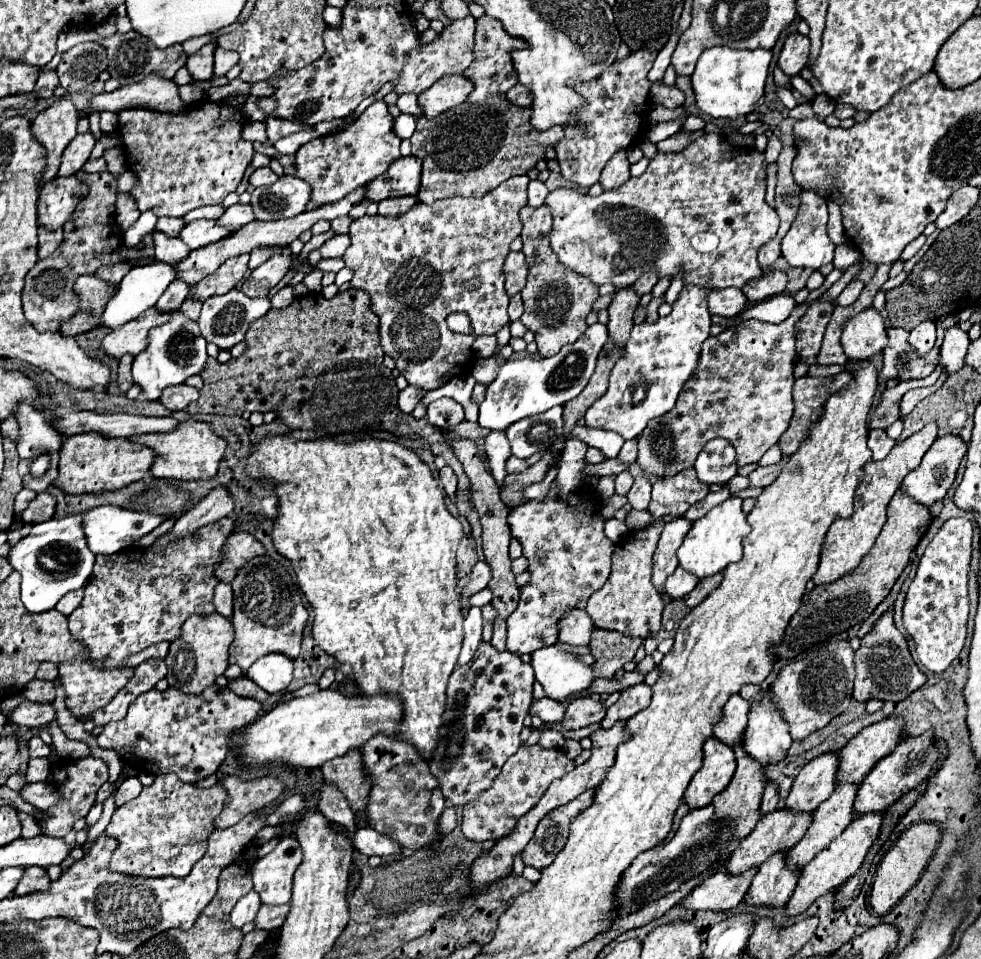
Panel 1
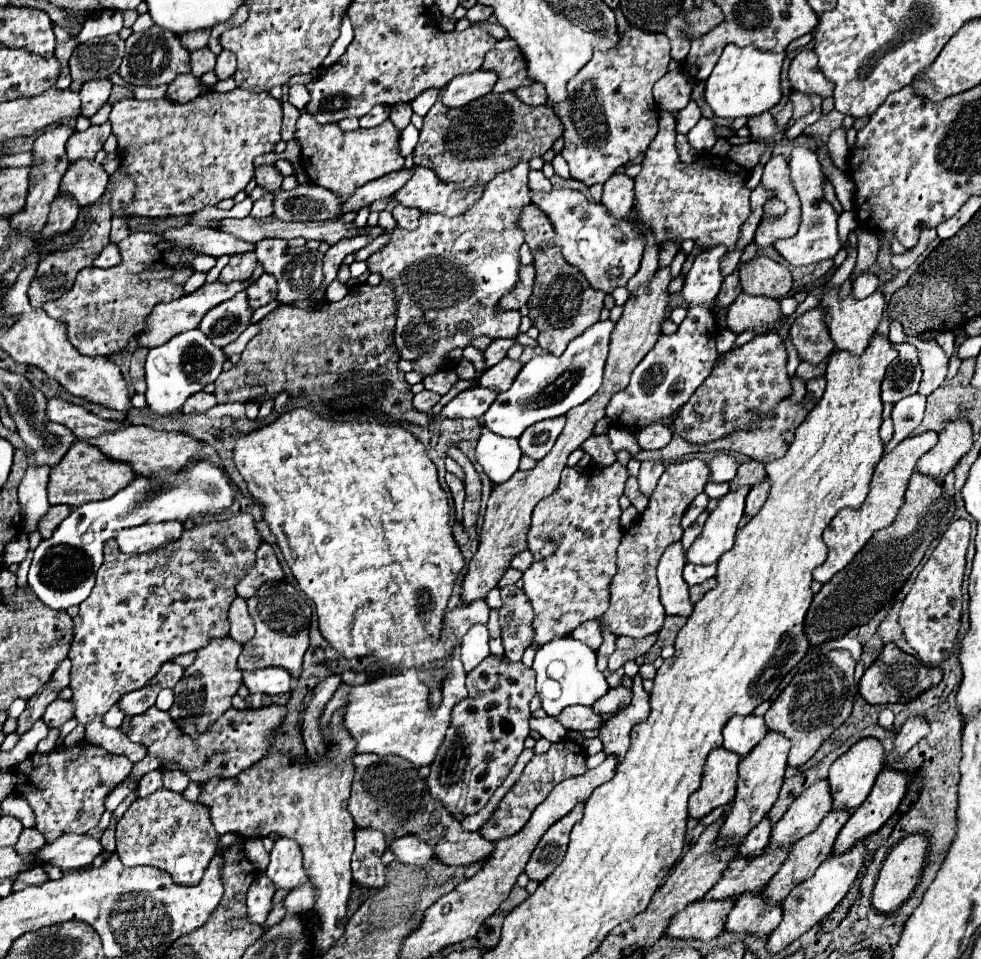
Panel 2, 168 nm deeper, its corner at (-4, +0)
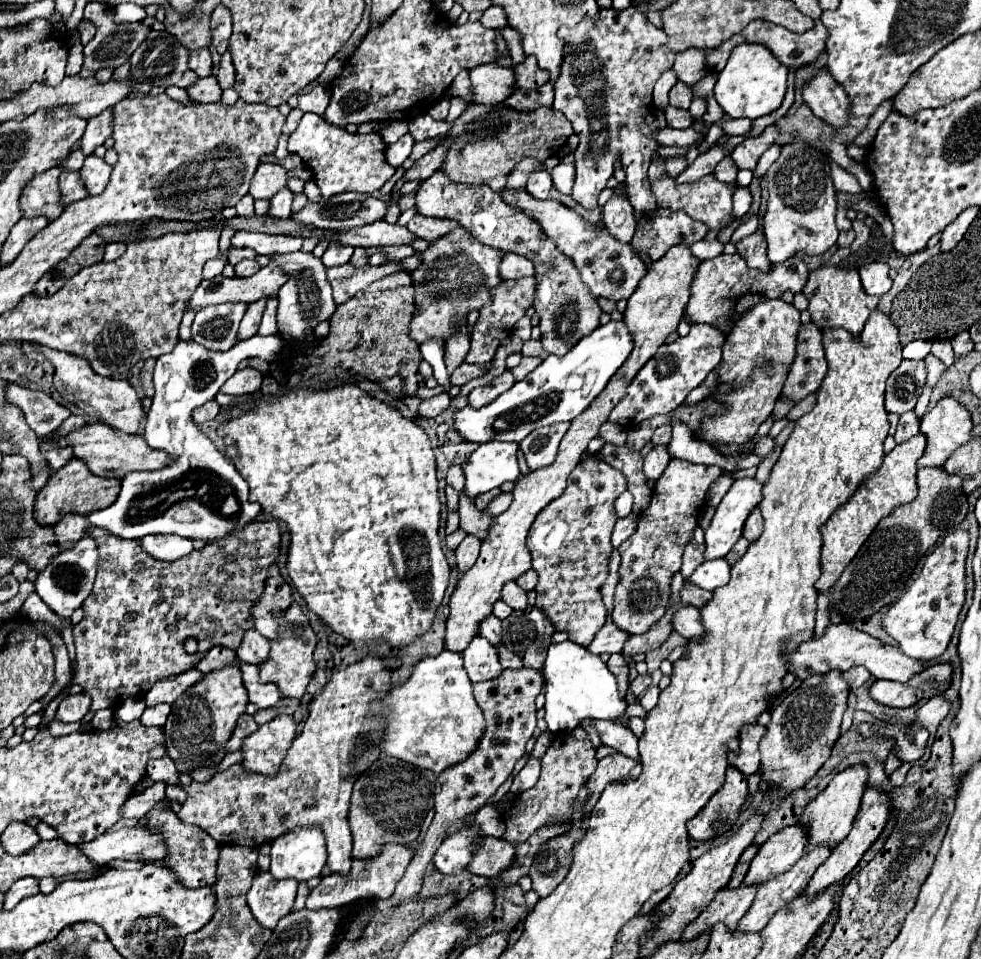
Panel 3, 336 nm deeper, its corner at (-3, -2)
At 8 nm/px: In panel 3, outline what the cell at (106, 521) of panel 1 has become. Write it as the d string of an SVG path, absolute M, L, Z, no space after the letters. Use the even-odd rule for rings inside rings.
M145 536L143 550L157 560L175 562L193 552L193 542L179 536Z

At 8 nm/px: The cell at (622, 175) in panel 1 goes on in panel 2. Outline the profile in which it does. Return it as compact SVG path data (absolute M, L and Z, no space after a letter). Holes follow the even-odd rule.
M614 174L604 182L602 204L616 218L628 216L634 198L634 180L626 174Z

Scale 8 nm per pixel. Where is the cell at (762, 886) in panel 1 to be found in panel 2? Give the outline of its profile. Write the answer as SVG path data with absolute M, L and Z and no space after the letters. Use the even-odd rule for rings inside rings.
M740 896L728 914L726 930L768 936L782 920L782 906L768 904L764 896Z

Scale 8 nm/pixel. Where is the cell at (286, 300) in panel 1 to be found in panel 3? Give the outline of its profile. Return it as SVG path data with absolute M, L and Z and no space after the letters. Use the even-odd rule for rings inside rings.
M293 252L293 254L283 254L283 256L273 256L273 258L291 276L291 280L283 284L277 292L277 300L279 300L277 328L279 328L279 334L287 342L299 344L305 340L307 330L315 330L317 324L329 320L337 308L331 294L331 286L325 276L327 268L323 266L321 258L315 258L313 254L305 254L305 252Z

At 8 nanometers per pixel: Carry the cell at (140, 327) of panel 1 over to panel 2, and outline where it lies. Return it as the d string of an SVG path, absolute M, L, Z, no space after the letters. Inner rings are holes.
M212 282L212 284L204 284L200 290L192 292L192 294L184 294L178 300L172 300L168 304L156 304L156 308L148 314L148 320L144 322L144 330L136 334L136 344L144 346L144 348L156 348L162 346L168 338L172 338L178 332L196 328L200 324L200 320L204 318L204 314L214 308L216 304L232 298L236 292L242 292L244 288L248 288L248 282L232 282L232 284L222 284L222 282Z

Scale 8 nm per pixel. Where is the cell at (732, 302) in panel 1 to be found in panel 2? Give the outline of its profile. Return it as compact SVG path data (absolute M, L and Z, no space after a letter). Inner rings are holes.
M740 292L738 298L728 306L728 328L734 334L750 328L754 328L756 334L764 334L768 330L762 330L762 326L774 324L778 318L782 318L778 300L766 296L750 296Z

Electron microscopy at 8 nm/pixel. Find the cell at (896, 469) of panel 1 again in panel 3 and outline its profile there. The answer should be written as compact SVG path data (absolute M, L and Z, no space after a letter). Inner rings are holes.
M917 434L909 438L903 444L897 444L889 454L885 454L883 464L879 470L867 478L857 492L847 500L843 506L835 510L835 514L821 526L821 536L823 536L823 548L821 548L821 578L815 582L815 588L819 592L829 590L845 570L845 566L855 558L863 542L869 538L873 528L879 524L881 518L891 514L897 506L903 506L917 498L917 460L925 452L925 436Z

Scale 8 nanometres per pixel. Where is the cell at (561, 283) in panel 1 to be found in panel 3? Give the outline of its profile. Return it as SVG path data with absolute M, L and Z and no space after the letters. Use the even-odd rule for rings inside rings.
M435 172L419 186L417 210L423 216L449 218L459 222L475 240L479 240L485 246L525 256L533 264L537 262L535 264L537 292L535 292L533 306L541 316L541 324L539 324L543 330L541 342L549 354L557 354L557 356L567 354L583 336L591 334L599 326L601 308L597 300L591 296L587 284L581 280L581 274L571 262L571 258L567 258L563 252L557 250L555 242L549 240L543 234L543 230L539 230L539 224L535 224L523 212L517 212L509 204L505 204L501 196L493 192L489 186L455 184L443 172Z

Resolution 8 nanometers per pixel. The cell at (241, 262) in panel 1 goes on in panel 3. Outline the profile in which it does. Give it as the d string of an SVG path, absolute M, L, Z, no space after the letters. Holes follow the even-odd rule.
M241 260L237 266L235 266L235 272L239 278L245 278L245 276L253 276L261 266L257 264L257 260Z

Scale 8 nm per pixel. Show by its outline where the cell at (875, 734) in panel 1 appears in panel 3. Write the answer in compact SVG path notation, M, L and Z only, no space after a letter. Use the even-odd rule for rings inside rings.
M851 766L843 772L839 772L831 782L829 786L817 794L815 800L811 800L805 808L803 808L803 814L799 818L799 822L807 828L807 834L809 834L809 842L807 842L807 852L817 848L819 844L825 844L827 848L835 848L843 836L847 836L851 832L851 826L853 826L853 820L857 816L857 810L859 810L859 804L861 804L861 796L865 792L865 786L867 784L867 768L863 766Z

